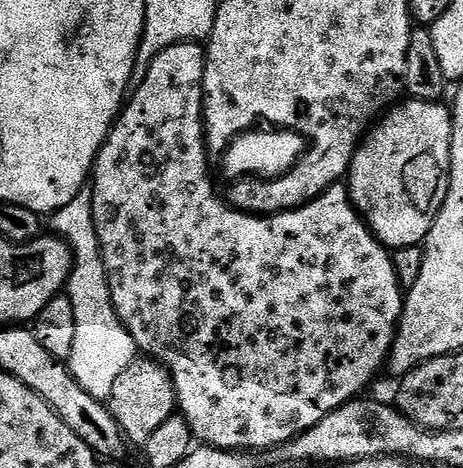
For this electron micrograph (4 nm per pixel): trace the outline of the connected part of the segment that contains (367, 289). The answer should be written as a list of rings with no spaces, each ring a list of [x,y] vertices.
[[[198,41],[175,43],[153,60],[141,88],[130,95],[95,159],[93,181],[89,186],[93,192],[93,224],[97,228],[97,240],[105,260],[113,308],[133,336],[136,351],[160,362],[170,372],[171,379],[175,381],[178,413],[189,424],[192,435],[204,446],[262,452],[301,436],[301,432],[313,428],[313,424],[321,424],[329,412],[366,391],[363,389],[374,380],[375,373],[388,365],[391,345],[403,319],[405,290],[399,285],[392,251],[372,234],[351,202],[351,191],[346,185],[330,186],[314,202],[270,216],[236,210],[224,195],[222,198],[215,191],[211,166],[207,163],[209,151],[203,124],[203,73],[206,63],[204,47]]]

